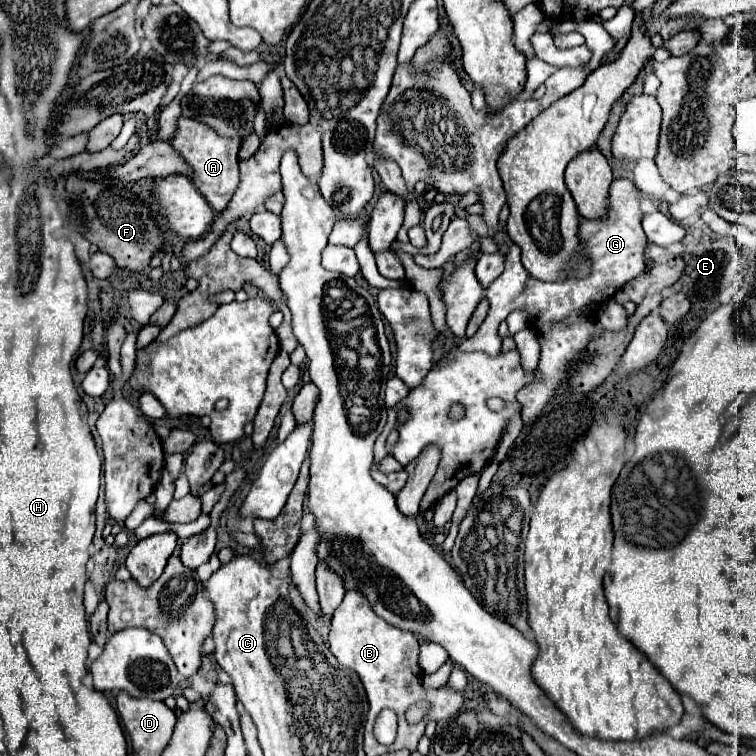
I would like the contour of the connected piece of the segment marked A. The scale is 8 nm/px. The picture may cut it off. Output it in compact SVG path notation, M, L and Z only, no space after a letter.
M179 116L175 136L169 140L169 144L185 158L185 162L193 170L193 182L197 190L207 198L207 202L217 210L225 210L231 194L235 192L235 186L239 184L239 166L237 166L237 152L241 146L239 138L223 138L215 134L211 126L205 122L193 122L193 118Z

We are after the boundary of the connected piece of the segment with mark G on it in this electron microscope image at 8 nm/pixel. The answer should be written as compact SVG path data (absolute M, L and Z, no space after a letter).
M613 180L611 192L609 192L611 210L607 220L603 222L591 222L583 220L579 222L579 236L585 258L591 258L593 268L591 274L583 280L559 280L559 282L539 282L529 276L527 270L521 264L521 250L517 244L511 246L509 254L505 256L505 270L499 278L491 282L487 288L487 300L491 304L489 314L481 328L475 332L475 336L461 340L457 346L457 352L485 352L489 356L497 356L501 352L501 336L497 334L497 326L501 320L509 316L509 312L517 308L525 308L529 312L533 330L539 336L541 344L541 360L539 360L539 380L531 382L517 394L517 402L521 404L521 416L523 422L531 422L551 400L555 388L567 374L567 364L587 346L587 342L593 338L595 332L599 332L599 324L595 318L583 318L581 324L575 324L571 328L563 328L563 318L571 312L583 310L583 308L597 308L607 298L613 298L629 280L639 276L645 270L645 256L643 248L647 244L645 232L641 228L643 212L639 208L639 190L631 180Z

